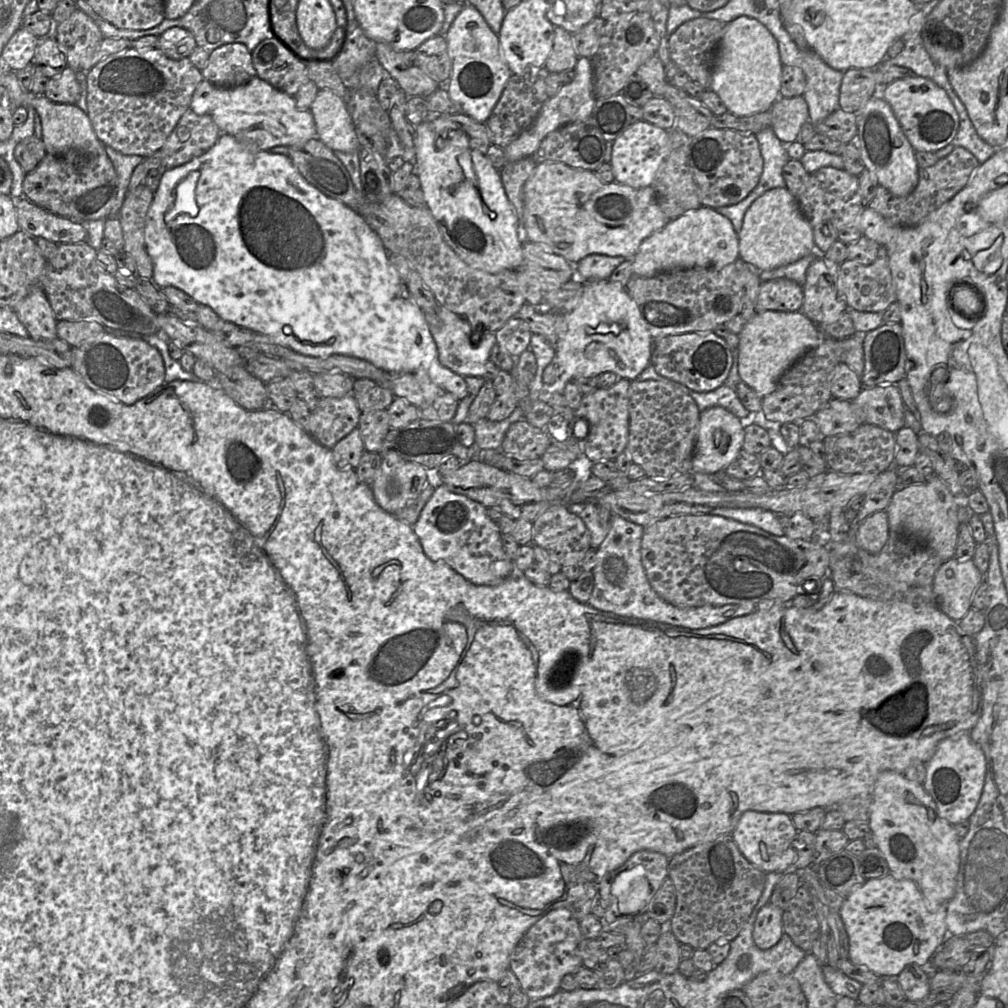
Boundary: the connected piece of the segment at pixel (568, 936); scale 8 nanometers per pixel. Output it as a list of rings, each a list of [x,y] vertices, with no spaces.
[[[569,907],[548,912],[524,934],[510,956],[509,969],[531,1001],[555,994],[560,990],[562,978],[567,974],[574,974],[582,966],[578,951],[582,938],[579,921]]]

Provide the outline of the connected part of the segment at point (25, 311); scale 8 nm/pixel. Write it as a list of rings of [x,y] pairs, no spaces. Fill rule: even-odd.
[[[41,284],[12,308],[35,341],[49,341],[57,337],[57,320]]]

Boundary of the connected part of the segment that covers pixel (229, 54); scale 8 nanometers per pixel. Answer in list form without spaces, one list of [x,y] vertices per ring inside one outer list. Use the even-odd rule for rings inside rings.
[[[241,43],[225,44],[212,51],[209,55],[207,65],[201,73],[203,79],[221,88],[235,88],[246,84],[256,77],[251,52]]]

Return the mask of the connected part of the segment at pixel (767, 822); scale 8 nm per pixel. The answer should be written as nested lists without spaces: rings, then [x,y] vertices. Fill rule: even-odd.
[[[749,810],[741,815],[731,837],[742,855],[751,864],[766,873],[784,874],[792,868],[797,858],[793,847],[797,833],[798,830],[794,826],[791,816],[786,813]]]

